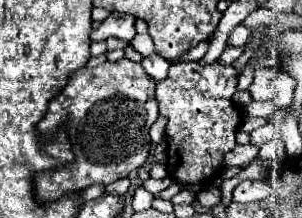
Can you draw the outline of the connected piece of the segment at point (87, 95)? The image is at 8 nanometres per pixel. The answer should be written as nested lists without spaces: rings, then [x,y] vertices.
[[[127,57],[117,63],[103,63],[95,69],[77,69],[69,75],[67,85],[51,101],[45,119],[39,129],[47,139],[65,125],[67,133],[77,143],[77,161],[53,171],[35,175],[35,195],[39,201],[55,201],[65,193],[87,189],[95,183],[113,183],[127,177],[133,169],[139,169],[151,149],[149,129],[157,121],[159,109],[155,99],[155,81],[143,71],[139,63]]]

